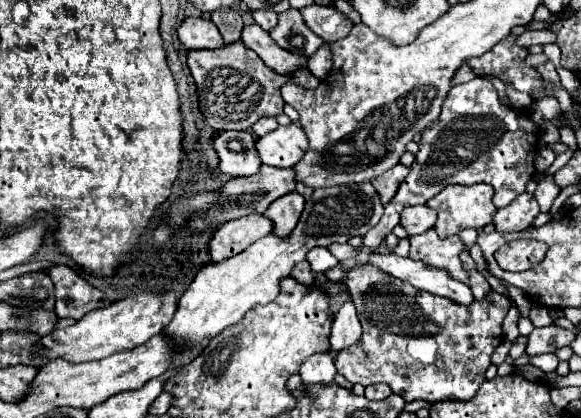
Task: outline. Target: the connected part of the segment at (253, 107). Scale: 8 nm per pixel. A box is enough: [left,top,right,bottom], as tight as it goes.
[188,42,320,130]

